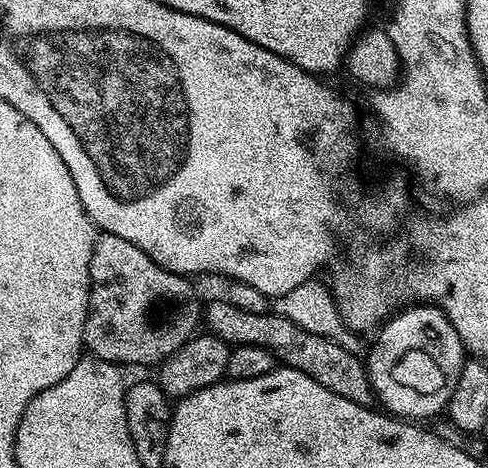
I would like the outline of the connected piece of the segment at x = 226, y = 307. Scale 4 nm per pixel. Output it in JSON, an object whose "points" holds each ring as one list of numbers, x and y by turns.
{"points":[[227,298,204,305,203,322,212,335,226,341,231,346,257,345,272,353,284,367,307,374,327,390,350,399,357,405,370,407,375,400,370,386,369,373,364,361,347,350,343,350,334,340,308,334,290,319,274,312,249,312,240,310]]}

